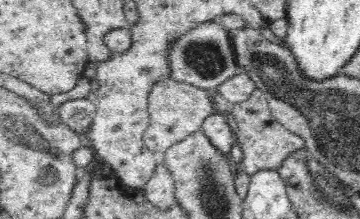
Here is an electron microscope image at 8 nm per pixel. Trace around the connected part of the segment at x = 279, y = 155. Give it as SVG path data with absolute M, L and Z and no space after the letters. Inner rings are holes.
M262 108L256 110L256 114L233 114L236 123L238 124L238 140L241 151L243 152L242 158L236 163L232 163L232 169L235 172L243 172L250 177L262 169L278 169L282 166L282 162L286 160L286 157L294 152L305 148L305 141L302 137L288 131L282 124L279 124L272 114L262 114Z

